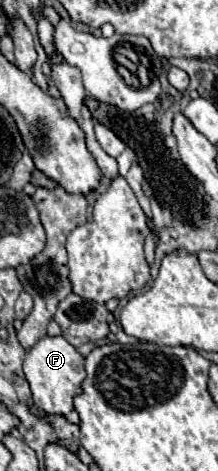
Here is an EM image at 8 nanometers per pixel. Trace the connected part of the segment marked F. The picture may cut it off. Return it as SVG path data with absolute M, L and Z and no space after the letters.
M60 335L60 337L42 337L24 359L24 375L32 389L34 405L46 415L68 415L72 407L72 399L82 393L82 381L86 379L84 357Z

